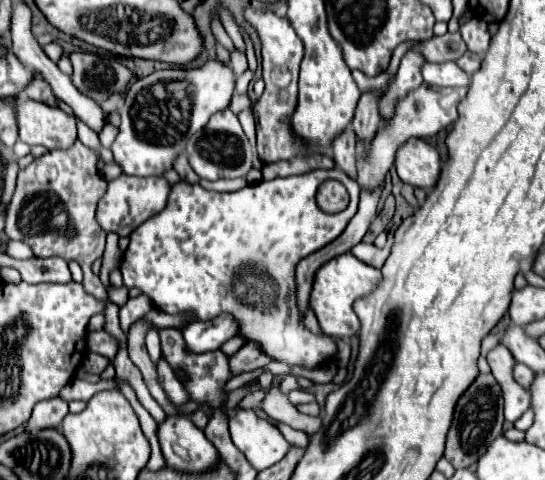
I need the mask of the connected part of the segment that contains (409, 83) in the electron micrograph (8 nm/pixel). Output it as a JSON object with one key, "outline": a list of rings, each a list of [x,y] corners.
{"outline":[[[408,51],[398,67],[396,79],[392,81],[386,95],[380,99],[380,115],[382,119],[390,119],[394,111],[396,99],[402,99],[410,89],[416,89],[422,85],[422,65],[426,63],[424,55],[420,51]]]}

